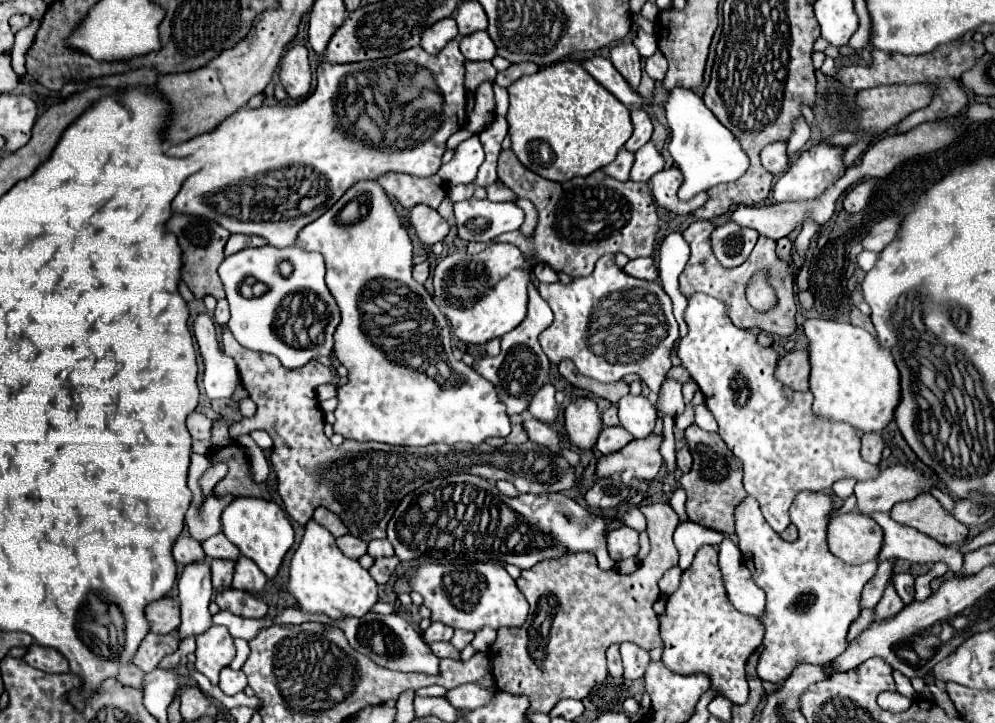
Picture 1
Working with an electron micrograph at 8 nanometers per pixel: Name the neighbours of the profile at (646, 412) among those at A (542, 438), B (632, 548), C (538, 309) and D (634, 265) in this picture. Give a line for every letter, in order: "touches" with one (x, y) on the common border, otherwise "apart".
A: apart
B: apart
C: apart
D: apart

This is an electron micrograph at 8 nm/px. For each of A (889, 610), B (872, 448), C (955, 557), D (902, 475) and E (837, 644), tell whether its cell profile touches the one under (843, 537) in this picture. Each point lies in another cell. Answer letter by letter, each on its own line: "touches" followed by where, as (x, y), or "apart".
A: apart
B: apart
C: touches (882, 533)
D: touches (862, 513)
E: touches (838, 557)

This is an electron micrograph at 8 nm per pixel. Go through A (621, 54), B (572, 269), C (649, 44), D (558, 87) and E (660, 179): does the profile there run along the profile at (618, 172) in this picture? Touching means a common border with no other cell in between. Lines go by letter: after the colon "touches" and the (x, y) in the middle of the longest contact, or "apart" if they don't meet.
A: apart
B: touches (614, 177)
C: apart
D: touches (614, 158)
E: apart

